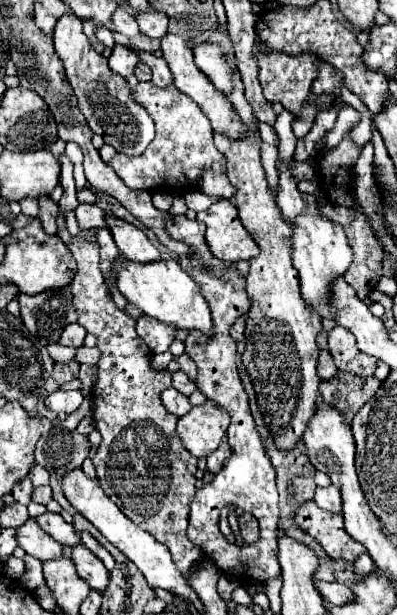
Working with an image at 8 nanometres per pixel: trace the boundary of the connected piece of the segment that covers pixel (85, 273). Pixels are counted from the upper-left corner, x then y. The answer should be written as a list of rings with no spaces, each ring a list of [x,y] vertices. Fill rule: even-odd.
[[[79,229],[79,235],[71,237],[71,243],[67,245],[71,255],[77,261],[77,273],[75,281],[71,283],[73,293],[73,307],[79,315],[77,323],[87,329],[87,333],[93,333],[97,337],[97,347],[103,353],[97,369],[99,369],[99,381],[93,387],[93,419],[95,427],[101,433],[103,441],[97,449],[97,455],[93,457],[99,485],[105,491],[105,495],[141,529],[151,533],[157,541],[167,545],[171,549],[173,561],[177,569],[183,575],[189,575],[191,565],[201,557],[201,549],[187,539],[187,515],[189,515],[189,503],[195,495],[195,471],[197,471],[197,459],[181,445],[175,425],[177,417],[171,415],[163,403],[161,403],[161,391],[171,387],[171,373],[169,371],[155,371],[151,367],[151,351],[147,349],[145,341],[135,333],[135,319],[131,319],[127,313],[119,311],[113,303],[111,295],[105,289],[103,273],[99,269],[99,243],[95,241],[93,229]]]

